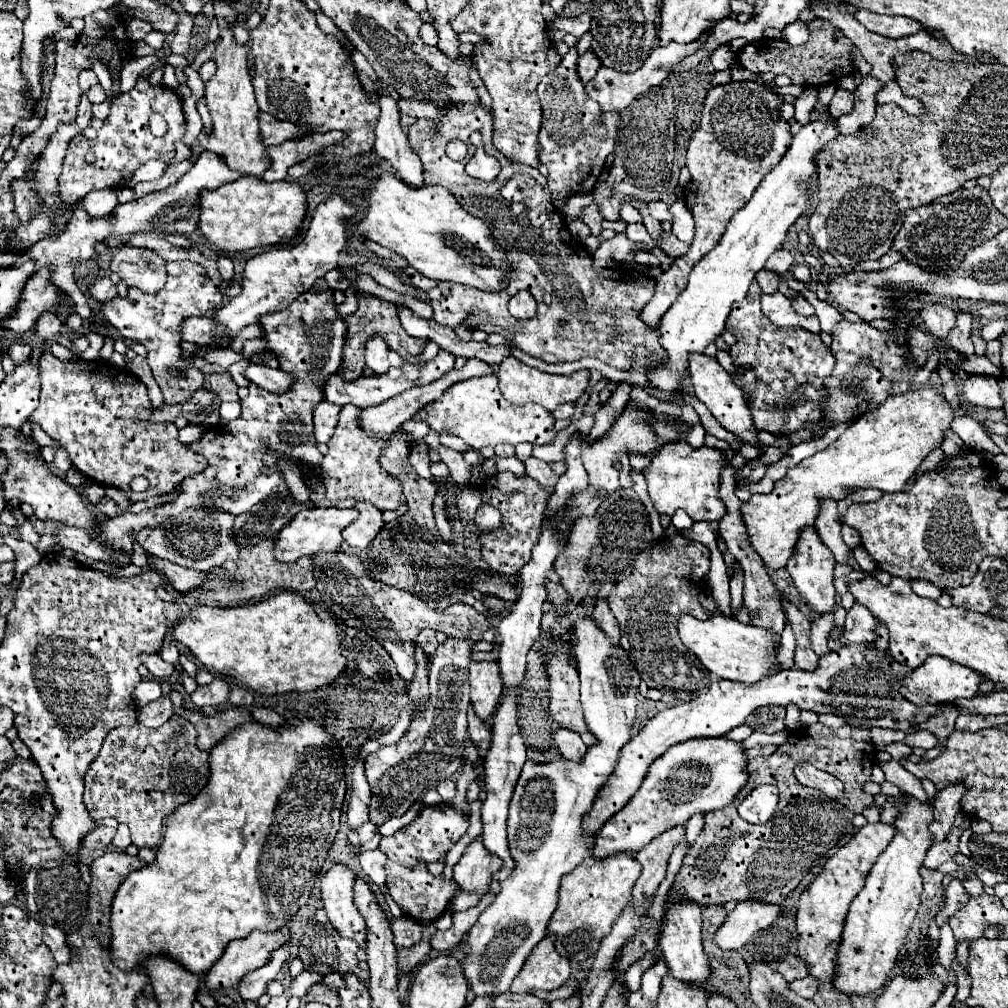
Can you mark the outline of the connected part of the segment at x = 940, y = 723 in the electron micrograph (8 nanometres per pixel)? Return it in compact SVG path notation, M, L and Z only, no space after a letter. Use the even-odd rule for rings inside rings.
M941 703L937 705L939 713L929 717L925 723L921 723L923 729L931 731L937 735L937 745L943 745L945 739L951 735L953 727L955 727L955 719L963 713L959 707L955 707L953 703Z

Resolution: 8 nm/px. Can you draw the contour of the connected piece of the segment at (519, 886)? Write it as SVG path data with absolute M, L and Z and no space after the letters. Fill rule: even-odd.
M589 617L577 621L571 639L581 677L585 723L597 743L587 747L579 763L563 757L555 757L547 763L527 759L521 769L507 819L509 849L515 859L515 869L501 883L495 901L479 915L467 937L453 951L453 957L461 963L469 987L477 997L507 993L535 945L545 939L547 923L557 907L559 879L593 853L595 835L585 831L581 823L591 811L601 787L605 787L613 775L623 745L629 743L633 735L641 677L627 653L621 647L613 647Z

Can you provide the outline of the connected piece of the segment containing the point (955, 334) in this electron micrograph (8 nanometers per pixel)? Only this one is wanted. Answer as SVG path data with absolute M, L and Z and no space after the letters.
M957 311L957 325L947 335L947 343L951 347L957 347L957 351L961 351L963 355L973 355L973 343L969 339L969 335L971 335L971 321L973 321L971 313Z

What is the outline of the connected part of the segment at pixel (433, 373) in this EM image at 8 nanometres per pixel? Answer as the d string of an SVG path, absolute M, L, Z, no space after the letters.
M439 351L439 355L427 363L427 367L417 367L417 365L403 365L403 367L391 367L387 375L371 375L371 377L359 377L355 381L345 381L341 379L341 375L337 373L331 373L321 391L323 391L323 399L327 403L333 403L333 405L345 405L345 403L353 403L361 409L365 407L375 407L375 405L381 405L385 403L387 399L411 389L411 387L417 387L417 385L427 385L427 383L433 383L435 379L443 377L447 371L453 369L453 363L455 363L455 357L449 353L449 351Z

